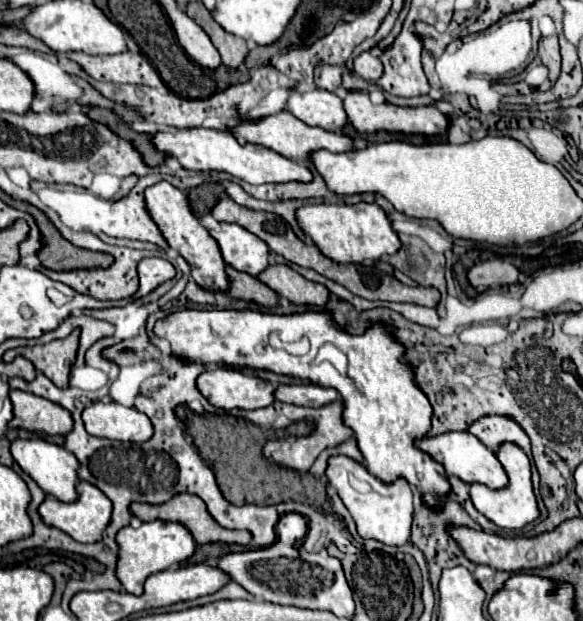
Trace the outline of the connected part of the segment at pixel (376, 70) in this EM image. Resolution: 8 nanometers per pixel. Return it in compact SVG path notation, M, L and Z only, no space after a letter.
M362 52L360 56L354 58L354 72L356 72L360 78L364 78L364 80L376 82L376 80L384 74L384 66L382 66L382 62L380 62L376 56L372 56L370 52Z

